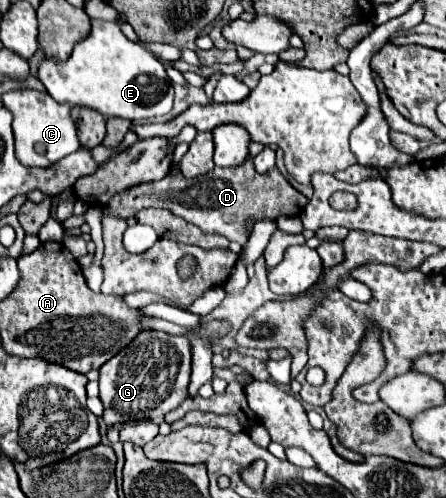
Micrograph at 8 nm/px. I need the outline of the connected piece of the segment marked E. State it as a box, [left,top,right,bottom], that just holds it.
[38,20,174,120]

